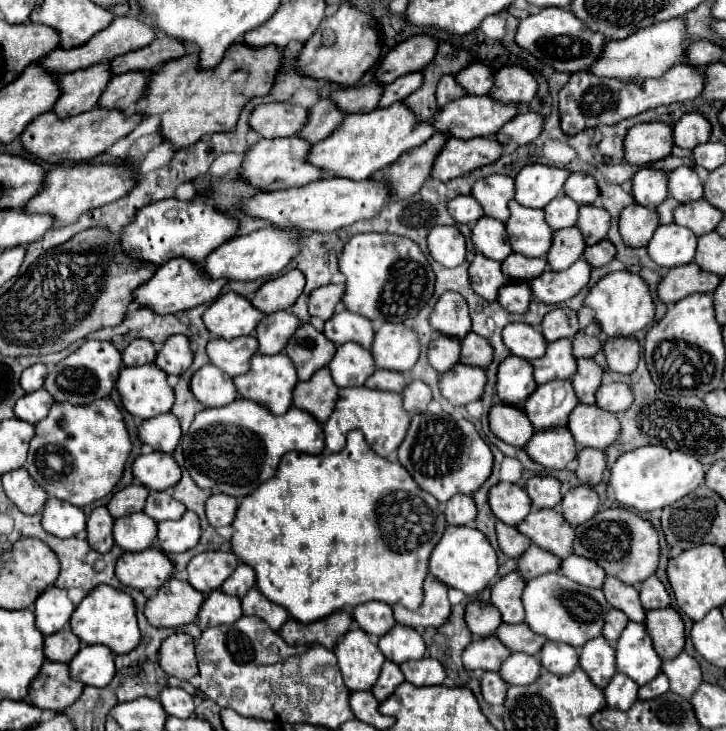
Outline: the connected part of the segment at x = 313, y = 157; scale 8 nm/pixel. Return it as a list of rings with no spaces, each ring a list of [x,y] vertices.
[[[398,101],[390,107],[374,109],[370,113],[346,115],[344,121],[332,131],[332,135],[310,147],[308,161],[322,169],[328,177],[362,181],[394,163],[404,151],[426,143],[432,135],[434,127],[430,125],[430,121],[418,123],[416,115],[402,101]]]

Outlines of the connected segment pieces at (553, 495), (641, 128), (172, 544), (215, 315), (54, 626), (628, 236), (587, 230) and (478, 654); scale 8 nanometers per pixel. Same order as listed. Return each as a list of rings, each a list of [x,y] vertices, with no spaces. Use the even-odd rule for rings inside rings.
[[[532,477],[526,483],[526,491],[532,499],[532,505],[538,509],[554,509],[560,501],[560,481],[556,477]]]
[[[642,123],[628,131],[624,141],[626,161],[632,165],[648,165],[670,155],[674,147],[672,127],[666,123]]]
[[[186,511],[178,521],[162,521],[158,527],[158,545],[164,553],[182,553],[200,541],[200,519]]]
[[[230,291],[220,295],[204,313],[204,323],[214,337],[236,339],[240,335],[250,335],[258,321],[264,317],[248,299]]]
[[[52,585],[36,599],[34,613],[36,613],[36,627],[44,635],[52,635],[64,629],[64,625],[68,625],[74,613],[74,603],[68,599],[66,589]]]
[[[638,203],[628,205],[620,215],[620,233],[624,243],[630,247],[646,247],[658,225],[656,209],[642,207]]]
[[[582,205],[576,227],[582,231],[586,245],[596,245],[606,239],[610,229],[610,213],[598,205]]]
[[[496,637],[474,639],[468,649],[464,649],[464,665],[468,669],[484,669],[484,671],[498,671],[500,665],[510,657],[508,647]]]

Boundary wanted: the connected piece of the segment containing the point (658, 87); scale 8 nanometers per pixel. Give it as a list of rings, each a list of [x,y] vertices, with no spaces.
[[[690,63],[674,65],[664,77],[646,79],[642,85],[624,83],[612,77],[596,77],[590,71],[572,73],[570,81],[560,89],[558,97],[558,113],[560,113],[560,127],[566,135],[576,135],[584,129],[598,127],[598,125],[614,125],[622,119],[634,117],[644,113],[646,109],[654,109],[658,105],[670,105],[680,101],[696,99],[704,89],[704,71]]]

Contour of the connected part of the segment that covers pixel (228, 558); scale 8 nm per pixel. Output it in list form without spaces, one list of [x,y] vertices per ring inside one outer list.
[[[206,551],[188,563],[188,583],[198,591],[210,593],[220,589],[226,577],[238,567],[238,557],[232,551]]]

